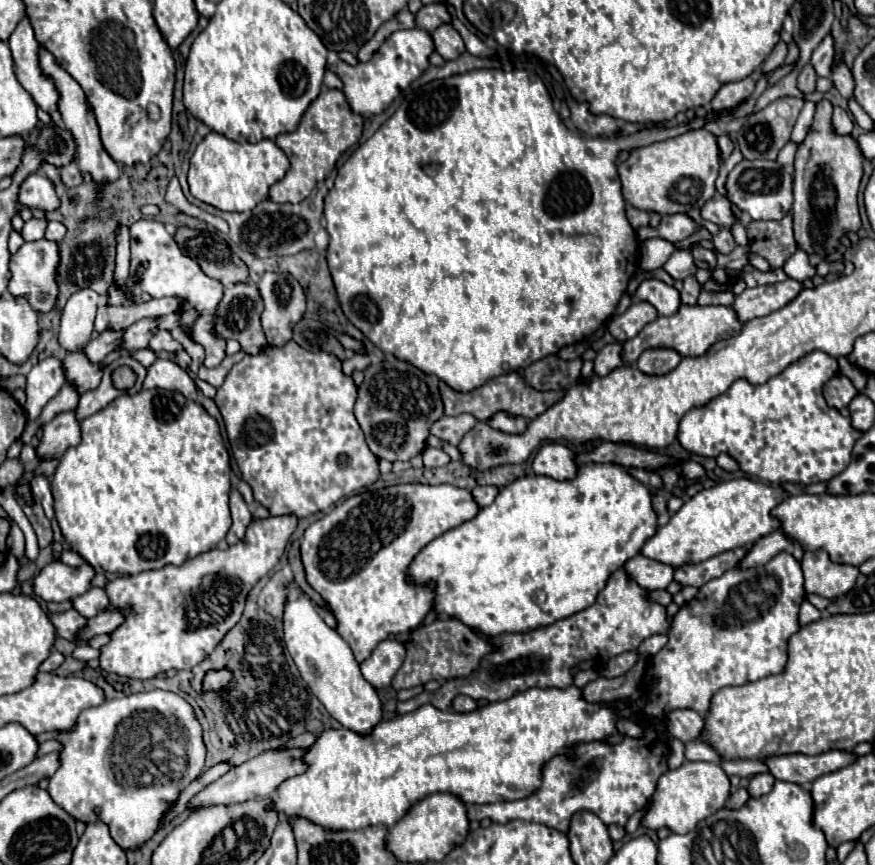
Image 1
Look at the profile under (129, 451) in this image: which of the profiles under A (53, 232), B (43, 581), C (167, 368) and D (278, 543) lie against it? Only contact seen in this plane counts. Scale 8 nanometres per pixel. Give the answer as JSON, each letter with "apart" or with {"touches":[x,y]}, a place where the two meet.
{"A":"apart","B":{"touches":[90,564]},"C":{"touches":[169,390]},"D":{"touches":[168,565]}}

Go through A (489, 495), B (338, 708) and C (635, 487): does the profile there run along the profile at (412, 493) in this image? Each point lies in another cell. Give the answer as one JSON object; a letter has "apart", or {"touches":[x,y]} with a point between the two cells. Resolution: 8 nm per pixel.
{"A":{"touches":[475,499]},"B":{"touches":[349,645]},"C":{"touches":[423,548]}}

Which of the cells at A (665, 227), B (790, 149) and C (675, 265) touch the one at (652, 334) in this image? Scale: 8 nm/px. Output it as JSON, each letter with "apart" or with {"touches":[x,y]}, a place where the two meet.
{"A":"apart","B":"apart","C":"apart"}

